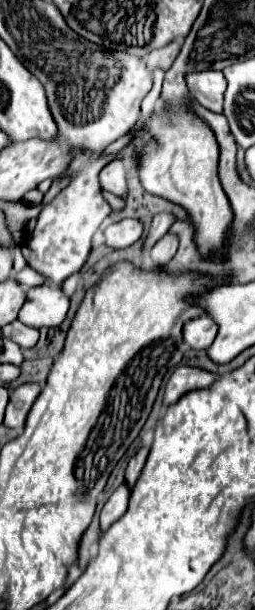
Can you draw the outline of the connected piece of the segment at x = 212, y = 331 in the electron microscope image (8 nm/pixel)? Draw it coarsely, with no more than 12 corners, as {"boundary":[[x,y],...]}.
{"boundary":[[208,315],[184,325],[184,341],[192,349],[208,349],[218,325]]}

